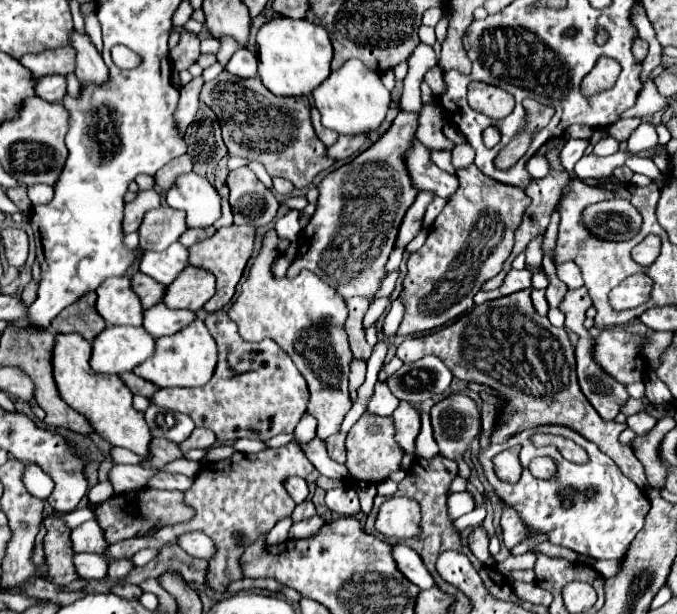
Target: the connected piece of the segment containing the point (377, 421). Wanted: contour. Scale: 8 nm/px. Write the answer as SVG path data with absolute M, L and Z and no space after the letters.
M364 413L354 427L348 431L346 437L346 451L348 451L348 459L346 459L346 467L350 473L350 481L352 483L382 483L390 477L392 471L396 471L400 467L400 461L404 457L400 445L394 439L396 435L396 427L394 427L394 419L392 417L380 417L374 413Z

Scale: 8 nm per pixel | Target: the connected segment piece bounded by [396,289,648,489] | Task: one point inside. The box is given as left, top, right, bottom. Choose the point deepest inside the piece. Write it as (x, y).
(504, 344)

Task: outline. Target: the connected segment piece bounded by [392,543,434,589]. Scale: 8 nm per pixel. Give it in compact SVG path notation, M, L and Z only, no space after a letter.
M396 543L396 545L392 545L392 555L394 555L396 567L400 569L400 573L408 581L412 581L414 585L418 585L420 589L434 587L432 575L428 573L428 569L424 567L424 563L420 561L420 555L414 549L410 549L404 543Z

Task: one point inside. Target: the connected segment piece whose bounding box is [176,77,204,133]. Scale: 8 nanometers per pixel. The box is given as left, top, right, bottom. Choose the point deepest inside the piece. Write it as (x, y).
(188, 105)

